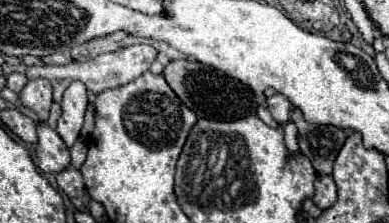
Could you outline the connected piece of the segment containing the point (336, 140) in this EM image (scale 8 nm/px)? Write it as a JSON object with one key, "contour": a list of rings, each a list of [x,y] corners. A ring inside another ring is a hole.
{"contour":[[[298,109],[292,111],[292,121],[298,127],[300,151],[312,161],[318,173],[332,173],[332,163],[346,141],[344,129],[332,125],[310,125]]]}

